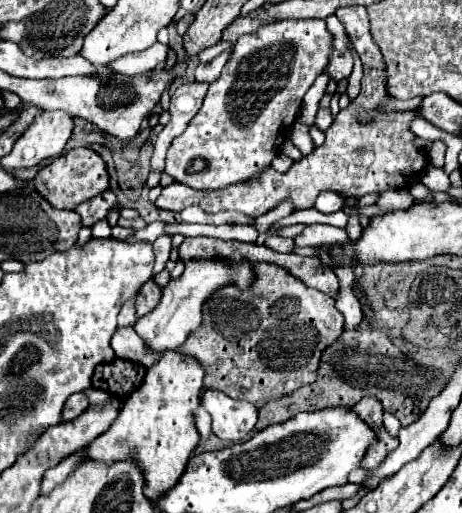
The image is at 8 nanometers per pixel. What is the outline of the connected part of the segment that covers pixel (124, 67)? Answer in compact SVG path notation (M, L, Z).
M154 43L152 47L132 53L132 55L124 55L124 59L116 59L112 61L112 71L114 73L122 73L122 75L138 75L138 73L146 73L156 69L164 59L168 57L168 45L162 43Z

